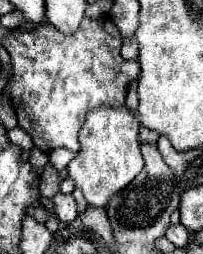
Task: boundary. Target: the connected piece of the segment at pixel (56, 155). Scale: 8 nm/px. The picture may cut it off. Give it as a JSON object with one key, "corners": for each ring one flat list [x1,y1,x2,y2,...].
{"corners":[[57,149,57,151,49,153,49,161,53,163,53,167,55,167,57,171,65,171,67,165,69,165,69,161,71,161,73,157,75,157,75,153,71,153,71,151,67,151,67,149]]}

